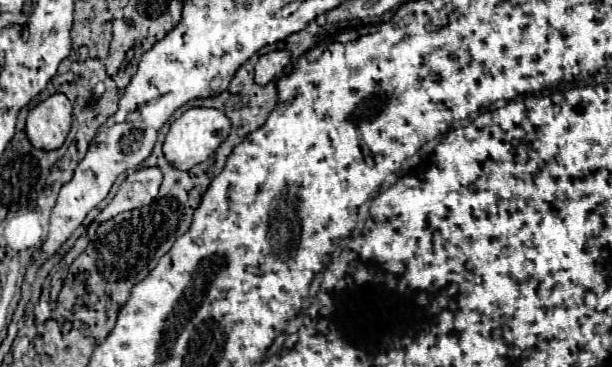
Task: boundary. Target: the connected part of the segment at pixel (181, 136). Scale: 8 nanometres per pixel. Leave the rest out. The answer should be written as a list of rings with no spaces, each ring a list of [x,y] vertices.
[[[191,107],[177,121],[171,123],[171,129],[163,143],[163,153],[171,161],[171,165],[187,171],[209,159],[217,151],[217,147],[225,141],[229,131],[231,131],[231,121],[223,111],[209,107]]]

